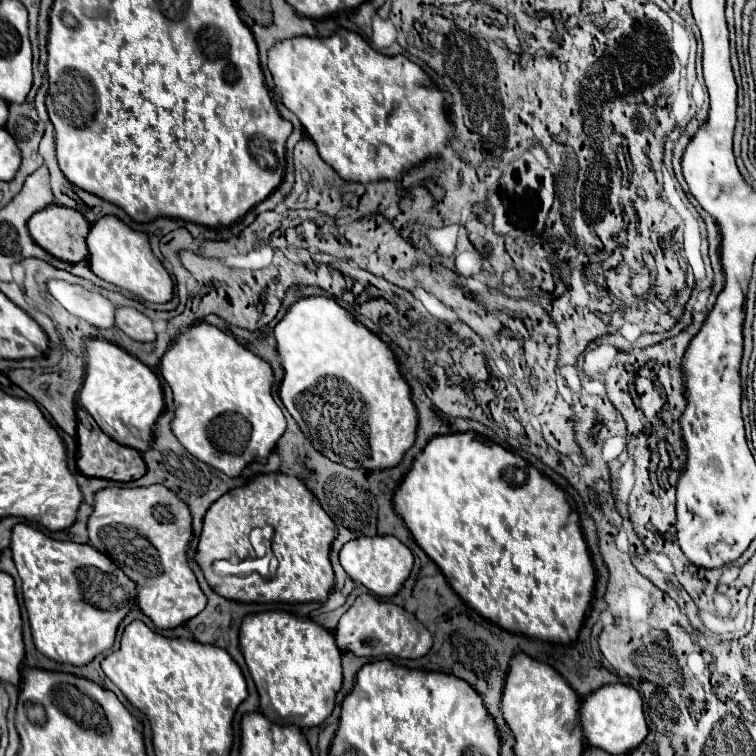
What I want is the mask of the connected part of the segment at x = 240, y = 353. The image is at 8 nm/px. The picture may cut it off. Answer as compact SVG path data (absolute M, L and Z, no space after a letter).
M205 321L191 325L187 333L181 333L161 357L159 369L173 391L173 435L195 459L223 471L227 477L237 477L247 463L265 459L275 449L279 437L285 433L285 415L271 397L273 371L269 363L253 355L249 349L241 347L233 337L217 329L215 325L209 325Z

